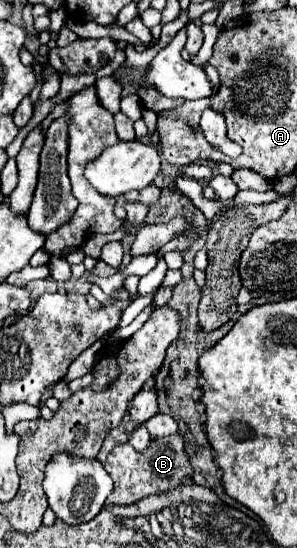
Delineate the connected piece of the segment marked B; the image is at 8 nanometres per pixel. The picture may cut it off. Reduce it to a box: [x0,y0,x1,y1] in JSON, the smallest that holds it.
[104,433,194,505]

